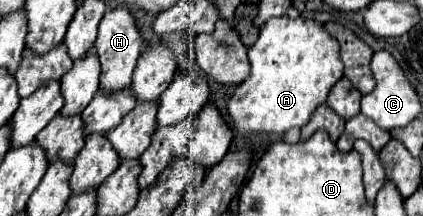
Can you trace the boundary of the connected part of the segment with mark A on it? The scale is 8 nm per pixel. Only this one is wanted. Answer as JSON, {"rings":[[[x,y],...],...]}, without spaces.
{"rings":[[[272,17],[262,29],[258,41],[248,51],[252,73],[238,85],[228,101],[228,113],[234,129],[244,137],[252,133],[284,133],[308,123],[314,109],[326,103],[330,89],[344,75],[340,45],[322,23],[314,19]]]}

